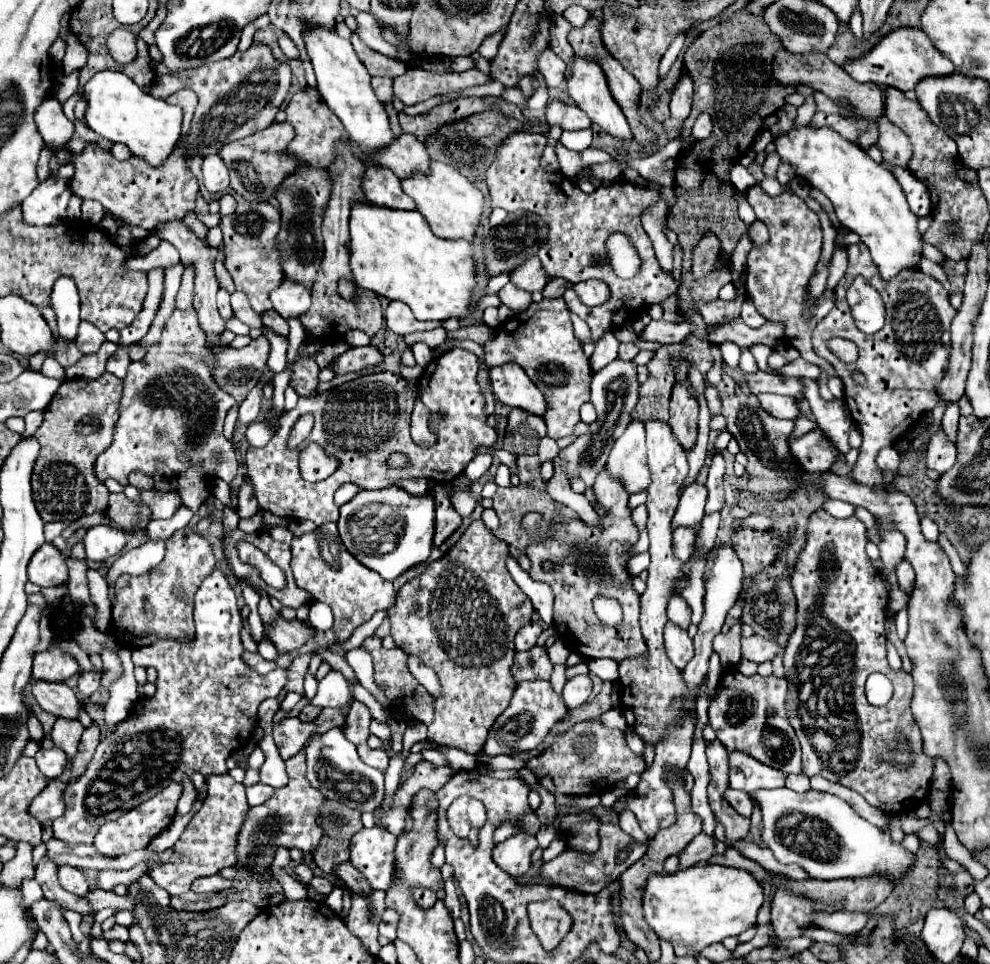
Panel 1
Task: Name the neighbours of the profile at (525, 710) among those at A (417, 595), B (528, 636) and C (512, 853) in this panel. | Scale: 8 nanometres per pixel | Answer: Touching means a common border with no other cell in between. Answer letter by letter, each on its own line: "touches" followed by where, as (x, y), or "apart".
A: touches (496, 718)
B: apart
C: apart

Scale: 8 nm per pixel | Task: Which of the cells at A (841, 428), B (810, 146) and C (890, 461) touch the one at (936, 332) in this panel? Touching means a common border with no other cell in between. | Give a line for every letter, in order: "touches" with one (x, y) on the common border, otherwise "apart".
A: touches (848, 410)
B: touches (877, 266)
C: touches (878, 453)

